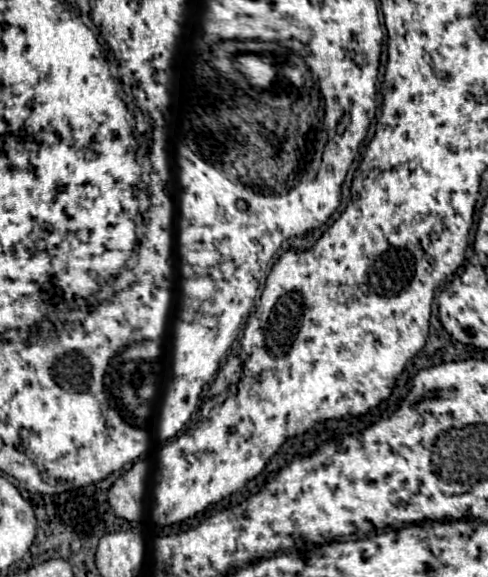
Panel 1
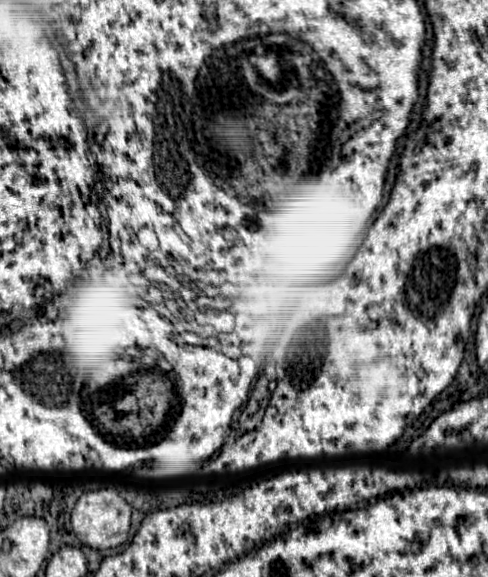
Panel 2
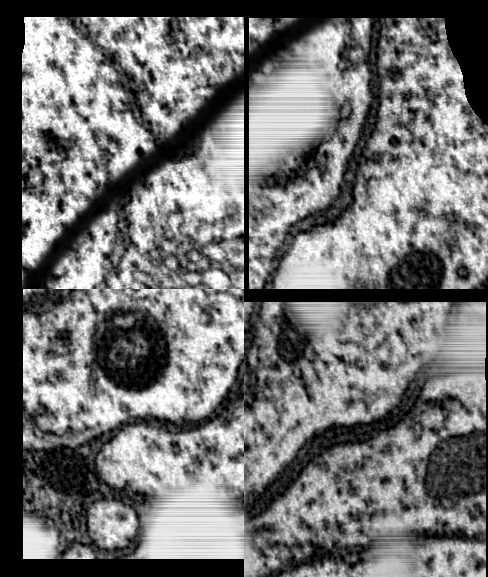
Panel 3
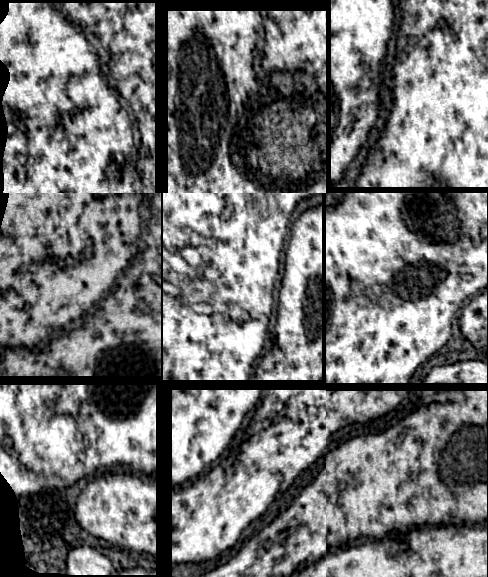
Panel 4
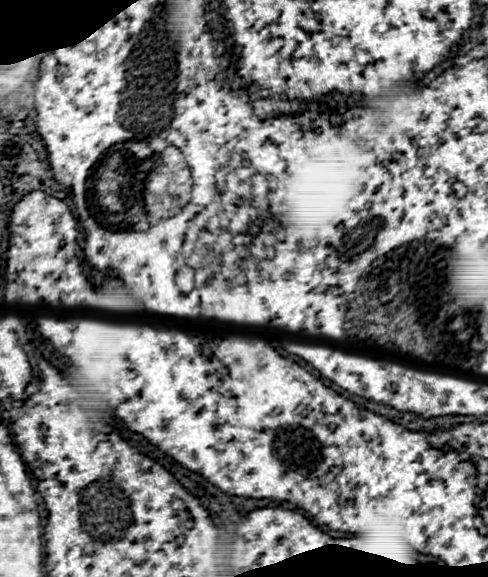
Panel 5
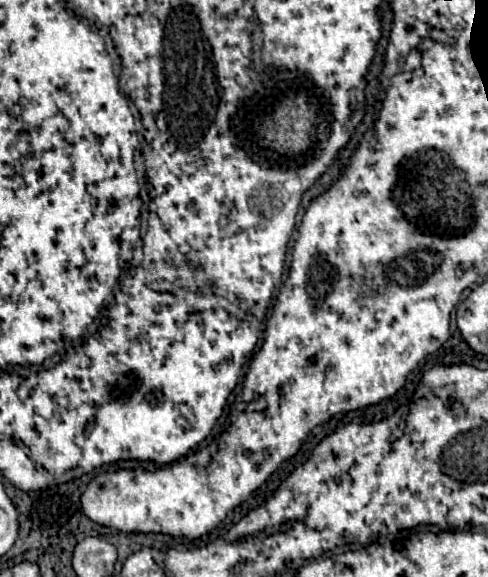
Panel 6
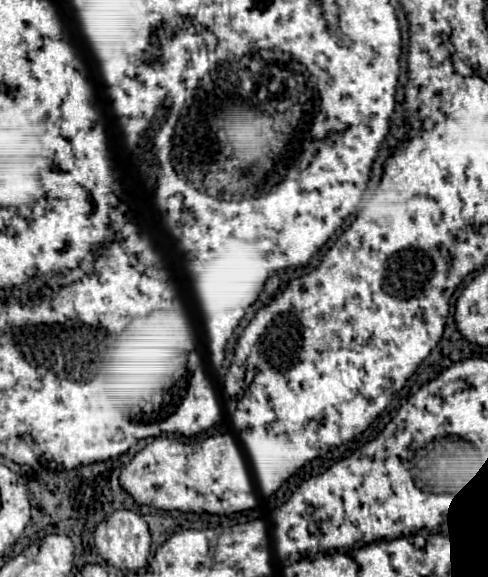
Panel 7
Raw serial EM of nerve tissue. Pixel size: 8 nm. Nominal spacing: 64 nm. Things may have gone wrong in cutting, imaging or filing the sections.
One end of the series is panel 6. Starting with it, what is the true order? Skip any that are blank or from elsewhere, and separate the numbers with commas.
6, 4, 3, 1, 2, 7, 5

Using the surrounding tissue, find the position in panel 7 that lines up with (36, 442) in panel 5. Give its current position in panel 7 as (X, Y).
(365, 524)

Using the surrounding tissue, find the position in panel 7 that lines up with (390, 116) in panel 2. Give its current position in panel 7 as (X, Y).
(366, 123)

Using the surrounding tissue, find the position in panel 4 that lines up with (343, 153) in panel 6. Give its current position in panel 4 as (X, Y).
(344, 155)

